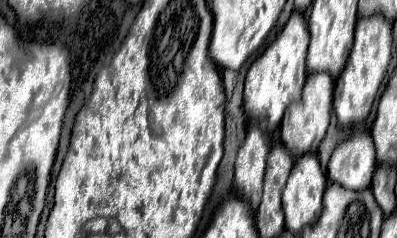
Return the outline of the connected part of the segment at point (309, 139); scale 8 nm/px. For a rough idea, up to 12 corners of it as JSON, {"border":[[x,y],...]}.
{"border":[[308,75],[280,133],[294,157],[318,153],[330,123],[334,81]]}

